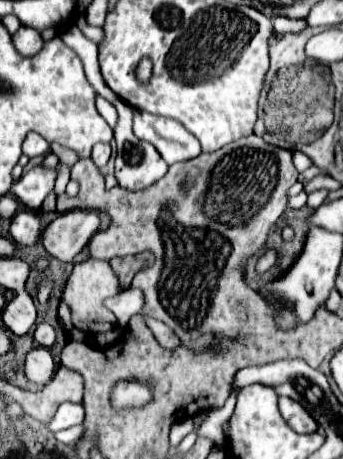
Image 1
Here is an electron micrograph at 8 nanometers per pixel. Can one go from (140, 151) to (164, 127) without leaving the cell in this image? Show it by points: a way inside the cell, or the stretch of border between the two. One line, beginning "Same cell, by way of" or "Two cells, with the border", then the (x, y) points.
Two cells, with the border (134, 109), (132, 121), (134, 135), (138, 136), (142, 141), (153, 144), (161, 158), (169, 165)

